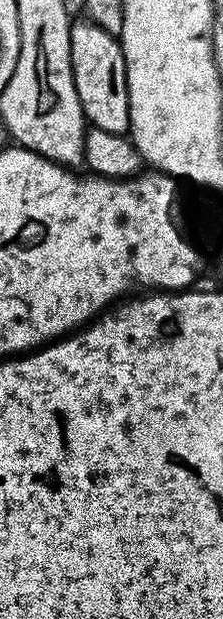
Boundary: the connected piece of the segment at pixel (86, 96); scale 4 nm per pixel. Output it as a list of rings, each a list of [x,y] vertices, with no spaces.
[[[88,20],[74,21],[71,32],[71,68],[75,80],[75,92],[79,92],[79,104],[89,126],[103,128],[103,132],[129,134],[131,104],[127,92],[127,68],[120,41],[114,35]]]

